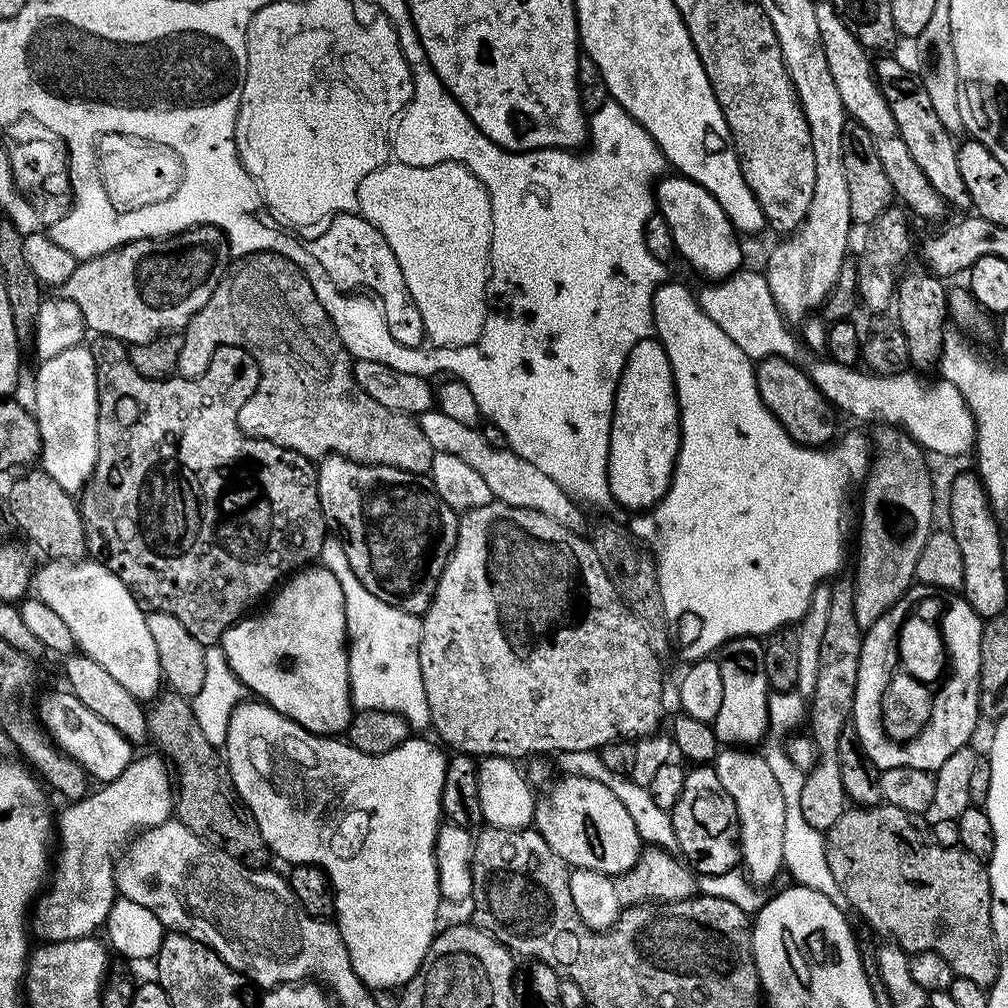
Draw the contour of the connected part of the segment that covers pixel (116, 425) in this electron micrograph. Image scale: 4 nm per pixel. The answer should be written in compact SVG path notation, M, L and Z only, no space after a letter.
M99 334L93 335L91 339L87 347L94 358L98 386L98 442L92 476L78 496L81 520L85 528L87 555L107 566L118 578L122 578L124 585L145 609L174 614L174 618L178 618L178 622L182 622L182 626L186 626L186 630L190 630L190 634L194 634L194 638L198 638L200 644L219 645L228 627L249 615L257 607L255 604L260 599L263 601L285 577L319 561L322 546L325 540L329 539L330 528L325 521L318 498L317 465L309 457L269 440L248 436L240 429L238 410L242 410L242 406L251 398L254 390L258 390L260 381L258 362L242 346L218 346L214 350L210 366L201 376L185 376L183 368L180 368L180 359L177 359L174 369L168 368L164 376L148 377L144 376L140 368L136 368L136 362L132 360L131 344L113 336Z

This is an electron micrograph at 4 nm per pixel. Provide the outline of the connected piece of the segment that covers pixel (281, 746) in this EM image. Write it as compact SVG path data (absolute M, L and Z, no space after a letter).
M248 698L248 701L237 703L236 708L230 714L230 722L226 726L226 738L222 745L222 755L228 762L228 769L232 775L232 784L236 793L250 810L254 822L258 822L258 830L262 830L262 838L268 843L269 853L280 860L285 860L288 866L297 864L311 864L314 868L320 868L328 876L328 882L332 885L332 891L336 898L336 911L334 923L340 929L342 942L350 954L350 962L354 974L369 989L393 988L399 989L408 984L414 974L418 974L418 966L426 958L430 950L432 940L438 931L436 919L440 916L440 883L438 882L438 866L436 865L436 835L442 827L442 782L446 782L446 766L448 756L440 753L428 740L416 740L409 738L402 742L394 750L386 754L371 756L362 754L347 739L333 738L330 736L317 736L315 732L308 732L301 724L295 724L290 718L286 718L278 710L261 702L256 698Z

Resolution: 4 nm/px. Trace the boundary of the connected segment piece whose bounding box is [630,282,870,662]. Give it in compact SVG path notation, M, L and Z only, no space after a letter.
M665 282L658 286L658 290L654 290L652 323L655 335L670 358L672 376L676 379L676 400L680 403L680 454L676 457L676 471L672 473L668 493L647 514L633 515L636 517L632 520L630 532L633 537L641 536L654 547L660 548L660 553L655 553L654 559L659 573L662 606L666 616L670 618L671 639L676 648L680 647L681 658L684 662L707 660L723 648L724 643L736 636L764 638L782 628L795 625L806 614L812 591L820 584L831 581L831 576L839 570L840 563L844 560L844 503L848 500L848 487L855 480L856 483L863 481L868 474L870 440L867 435L859 436L852 432L849 436L841 435L831 446L822 448L805 448L803 444L796 444L794 438L790 438L787 430L780 425L778 418L774 418L772 411L762 402L758 394L754 361L720 329L718 322L712 321L700 309L697 297L686 285Z

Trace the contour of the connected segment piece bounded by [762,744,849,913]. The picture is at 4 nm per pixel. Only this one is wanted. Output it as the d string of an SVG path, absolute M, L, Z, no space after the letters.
M772 744L768 749L762 752L766 766L770 766L770 771L774 773L774 778L778 781L778 787L782 789L782 802L786 802L786 834L782 834L782 854L784 860L792 860L792 869L787 872L799 887L818 890L818 894L826 894L838 910L847 913L849 911L848 899L842 890L838 890L838 882L834 882L834 874L830 874L828 864L812 864L812 848L804 848L804 821L802 818L802 786L806 773L788 757L787 751L783 747Z

